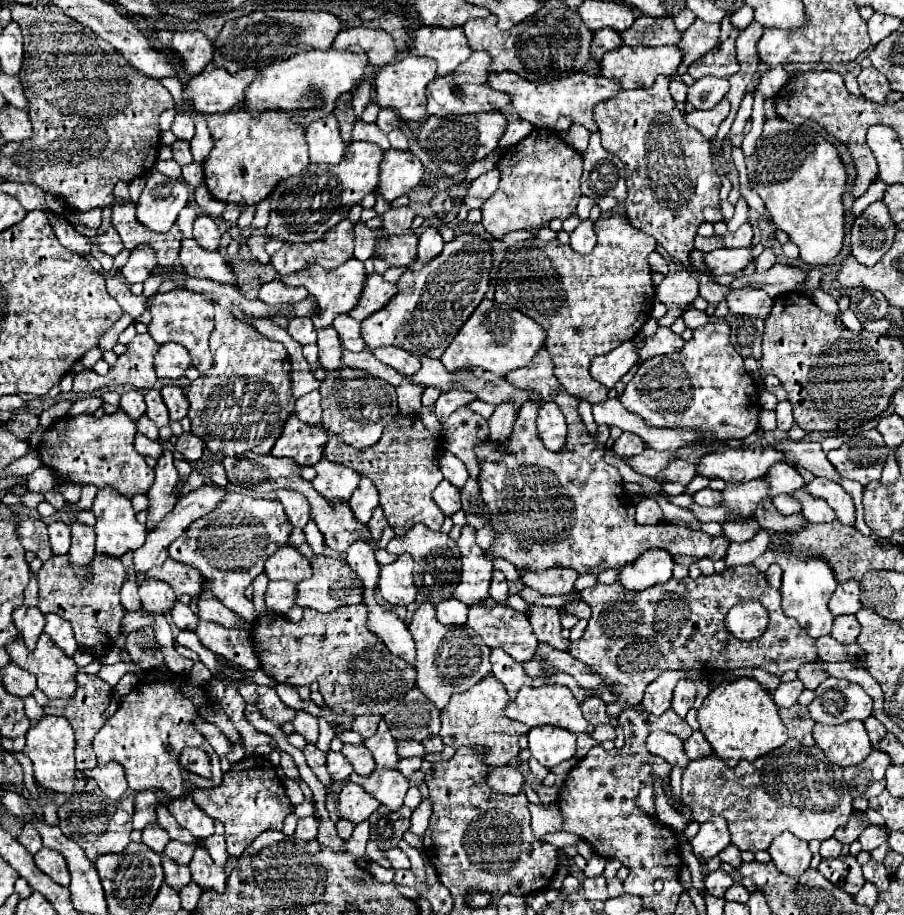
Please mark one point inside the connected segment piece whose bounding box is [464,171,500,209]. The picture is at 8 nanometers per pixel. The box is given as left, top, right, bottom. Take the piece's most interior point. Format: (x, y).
(483, 186)

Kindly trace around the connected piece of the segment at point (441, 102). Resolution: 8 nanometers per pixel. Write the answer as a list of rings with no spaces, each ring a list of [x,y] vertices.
[[[474,51],[464,63],[460,63],[452,73],[444,77],[436,77],[426,87],[428,97],[428,115],[466,115],[466,113],[486,113],[486,111],[500,111],[502,107],[510,105],[512,99],[504,95],[504,91],[492,91],[488,87],[488,61],[490,57],[486,51]]]

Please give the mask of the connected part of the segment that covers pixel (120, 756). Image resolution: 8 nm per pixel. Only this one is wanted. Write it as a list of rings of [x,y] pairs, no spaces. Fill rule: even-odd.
[[[186,675],[150,681],[144,685],[144,689],[132,689],[126,697],[122,697],[118,711],[96,733],[92,743],[94,753],[100,763],[120,763],[126,771],[126,779],[132,791],[162,789],[176,799],[184,795],[184,779],[190,779],[192,787],[198,789],[219,786],[223,779],[219,756],[206,741],[206,737],[196,729],[194,723],[204,703],[208,703],[206,687],[190,683]],[[186,747],[202,747],[202,751],[211,760],[211,779],[198,777],[180,765],[178,759]]]

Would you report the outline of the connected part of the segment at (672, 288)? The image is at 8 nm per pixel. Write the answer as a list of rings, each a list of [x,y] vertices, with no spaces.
[[[680,271],[676,275],[668,275],[660,285],[655,287],[655,298],[662,301],[668,311],[658,320],[659,326],[670,327],[677,317],[682,316],[686,305],[690,305],[698,297],[698,281],[690,271]]]

